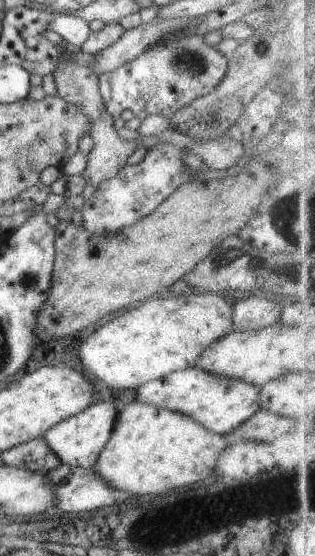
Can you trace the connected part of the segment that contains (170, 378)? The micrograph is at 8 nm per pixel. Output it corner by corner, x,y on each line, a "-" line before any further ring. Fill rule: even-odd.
202,369
174,371
166,377
148,381
136,389
136,399
140,403
154,403
156,407
170,407
172,411
182,411
184,415
194,417
199,426
208,431
223,434
236,429
258,409
258,389
240,379
228,379
215,373
206,373

